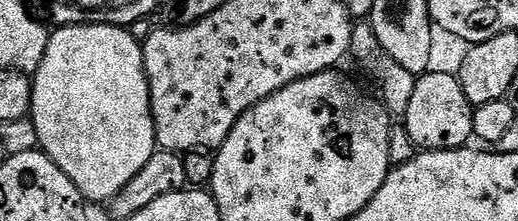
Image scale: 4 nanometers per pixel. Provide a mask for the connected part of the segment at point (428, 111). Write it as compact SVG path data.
M431 71L415 80L404 124L412 143L419 150L467 148L474 137L473 118L474 106L468 103L468 95L464 95L464 87L460 87L453 72Z

